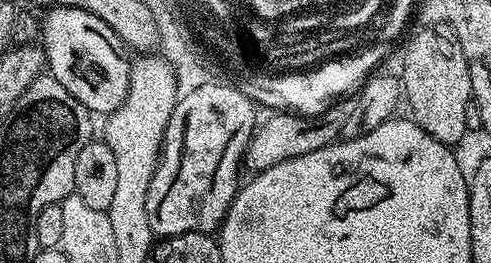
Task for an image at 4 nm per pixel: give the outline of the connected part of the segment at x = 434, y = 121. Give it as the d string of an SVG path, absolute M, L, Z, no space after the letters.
M427 26L407 42L403 50L401 94L408 106L410 117L433 140L452 148L467 136L465 112L472 101L472 81L469 80L468 62L461 52L461 44L450 26Z

